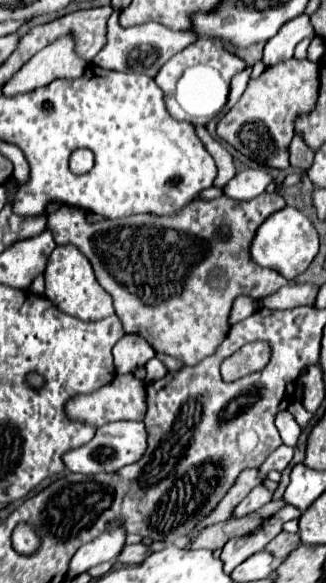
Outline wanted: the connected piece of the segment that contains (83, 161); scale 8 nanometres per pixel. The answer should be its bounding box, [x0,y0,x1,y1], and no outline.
[69,149,94,174]

